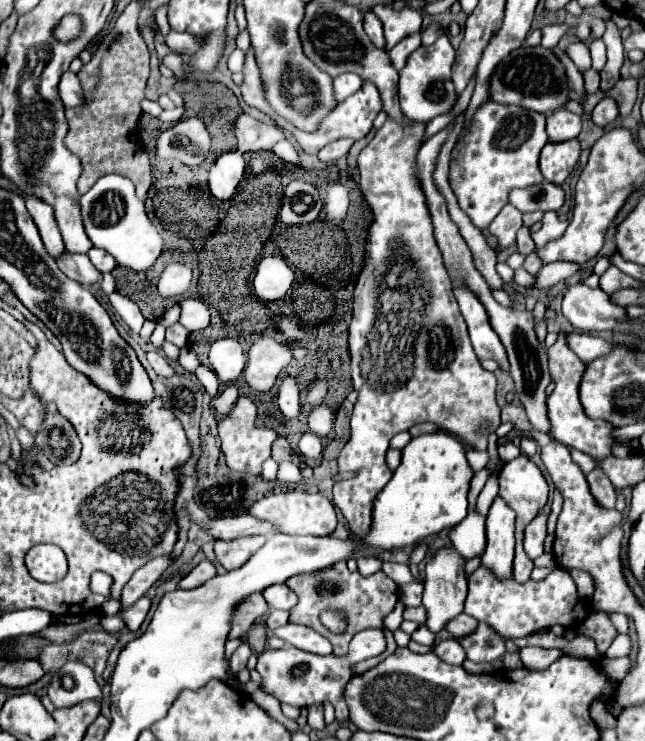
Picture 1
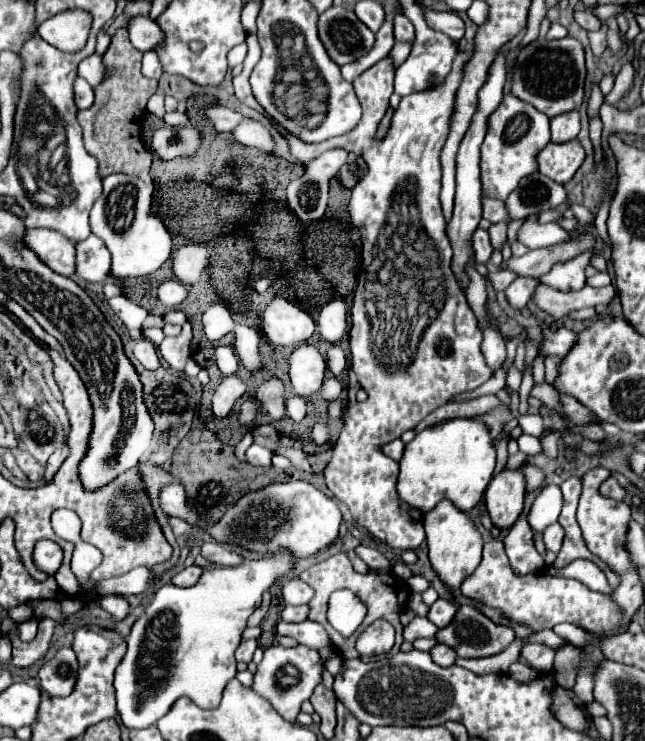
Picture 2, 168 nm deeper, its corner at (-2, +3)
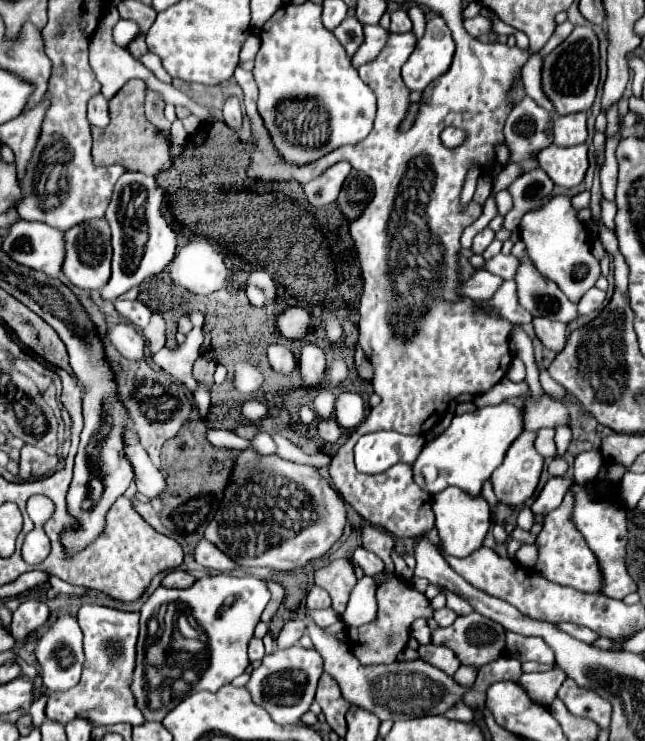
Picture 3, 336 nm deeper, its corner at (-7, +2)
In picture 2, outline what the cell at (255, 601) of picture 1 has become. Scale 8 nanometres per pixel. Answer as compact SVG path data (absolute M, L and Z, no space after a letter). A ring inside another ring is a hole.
M266 591L264 593L264 601L262 601L262 605L250 615L250 621L248 621L248 625L250 627L256 627L256 625L260 625L262 623L262 619L264 619L264 615L268 613L268 607L270 607L270 593Z

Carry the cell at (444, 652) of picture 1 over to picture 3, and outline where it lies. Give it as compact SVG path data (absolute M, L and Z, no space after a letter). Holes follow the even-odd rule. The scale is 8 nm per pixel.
M427 644L427 646L419 646L419 658L441 668L443 672L447 672L449 676L455 674L455 670L459 668L459 660L455 658L455 652L447 646L435 646L435 644Z

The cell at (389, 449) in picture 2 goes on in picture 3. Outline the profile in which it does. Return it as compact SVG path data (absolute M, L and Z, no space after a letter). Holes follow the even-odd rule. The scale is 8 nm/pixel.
M373 432L355 444L355 466L359 472L383 472L397 462L413 464L425 444L423 436L403 436L397 432Z

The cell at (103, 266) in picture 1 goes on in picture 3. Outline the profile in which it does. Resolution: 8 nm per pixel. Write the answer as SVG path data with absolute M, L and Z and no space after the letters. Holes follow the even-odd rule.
M105 218L89 220L79 226L73 226L65 232L67 236L67 254L63 262L63 274L71 284L83 290L101 290L111 274L111 232Z

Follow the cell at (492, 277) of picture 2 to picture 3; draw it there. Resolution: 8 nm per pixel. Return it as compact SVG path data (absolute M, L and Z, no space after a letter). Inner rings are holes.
M477 270L477 272L473 274L473 278L469 278L469 280L463 282L461 292L463 292L467 298L479 302L479 300L489 298L489 296L499 288L499 284L503 284L503 280L499 280L499 276L493 276L493 274L487 272L487 270Z

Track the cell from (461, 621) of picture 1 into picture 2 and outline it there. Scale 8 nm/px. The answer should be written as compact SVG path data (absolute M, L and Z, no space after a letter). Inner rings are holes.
M438 599L432 607L430 607L430 611L428 611L428 619L436 625L436 627L446 627L450 621L452 621L452 617L454 617L454 611L456 611L458 607L450 601L450 599Z

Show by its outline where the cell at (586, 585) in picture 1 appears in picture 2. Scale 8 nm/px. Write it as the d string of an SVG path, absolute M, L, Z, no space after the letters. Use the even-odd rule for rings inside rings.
M576 559L576 561L572 561L570 565L566 565L564 569L554 569L554 567L550 565L550 567L546 567L546 571L548 571L550 575L556 575L556 577L574 577L574 579L582 581L586 587L596 589L596 591L602 591L602 593L606 593L606 595L612 593L612 587L606 583L604 573L602 573L592 561Z

